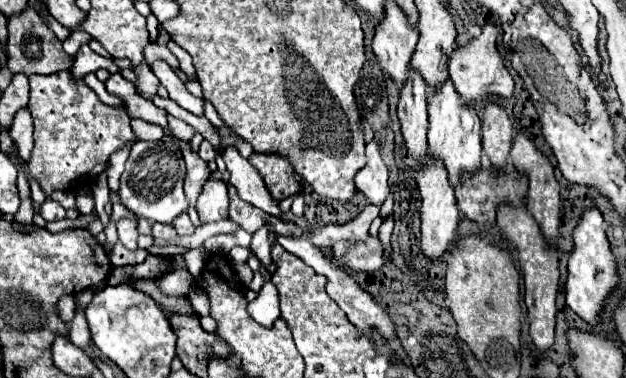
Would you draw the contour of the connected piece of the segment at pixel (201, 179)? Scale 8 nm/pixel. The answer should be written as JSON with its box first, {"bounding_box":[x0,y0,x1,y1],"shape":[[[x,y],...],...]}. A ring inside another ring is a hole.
{"bounding_box":[181,144,209,226],"shape":[[[181,144],[181,150],[183,150],[185,164],[187,164],[187,176],[185,176],[185,196],[189,200],[187,214],[189,214],[191,222],[193,222],[193,226],[199,226],[201,222],[199,222],[199,216],[197,216],[197,210],[195,210],[195,200],[197,200],[203,184],[209,178],[209,168],[195,152],[191,152],[189,146]]]}

